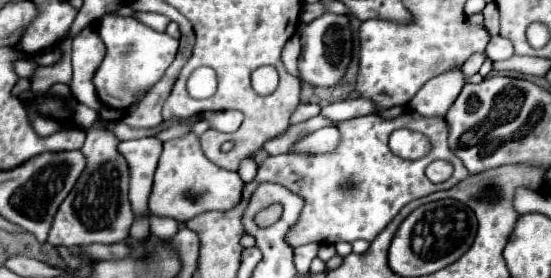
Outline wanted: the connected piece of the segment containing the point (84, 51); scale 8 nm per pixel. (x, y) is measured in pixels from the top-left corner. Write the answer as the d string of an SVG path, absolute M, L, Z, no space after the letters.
M84 28L74 40L72 40L72 82L70 90L76 101L96 110L98 102L94 92L94 72L98 64L102 62L106 48L102 40L98 40L98 34L92 28Z

